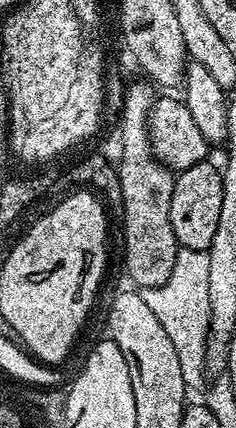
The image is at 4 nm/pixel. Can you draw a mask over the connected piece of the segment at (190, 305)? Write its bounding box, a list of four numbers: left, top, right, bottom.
[143,248,212,387]

